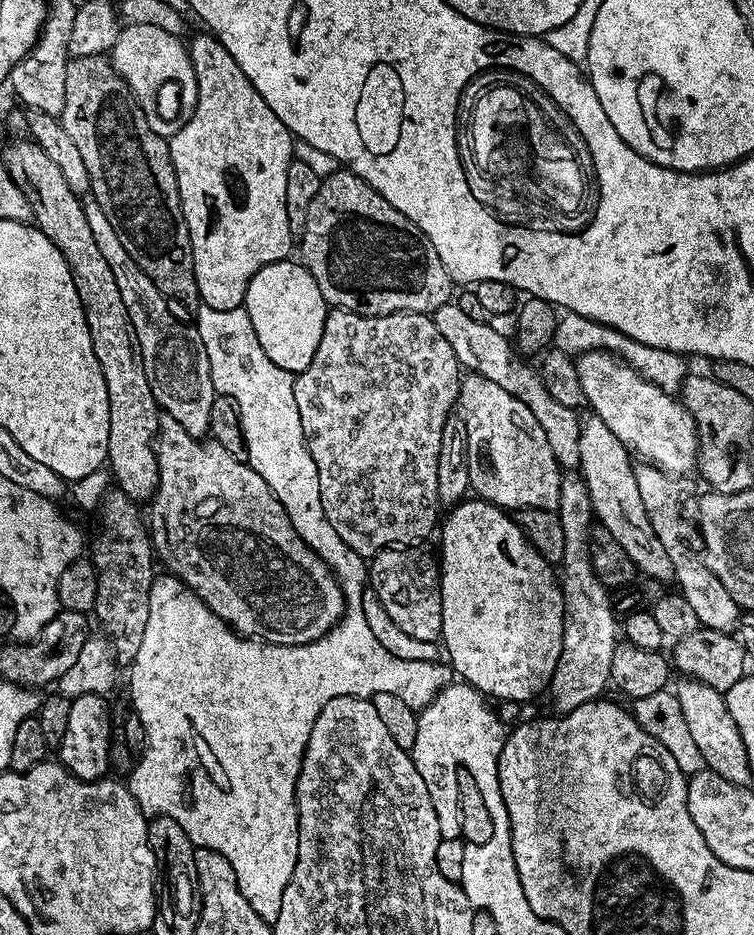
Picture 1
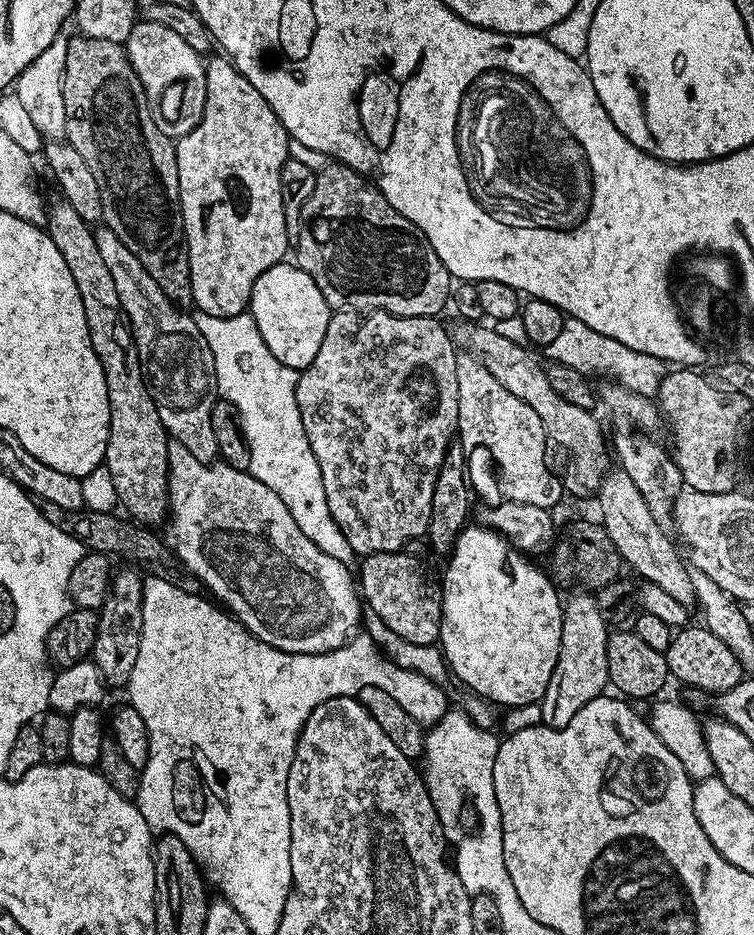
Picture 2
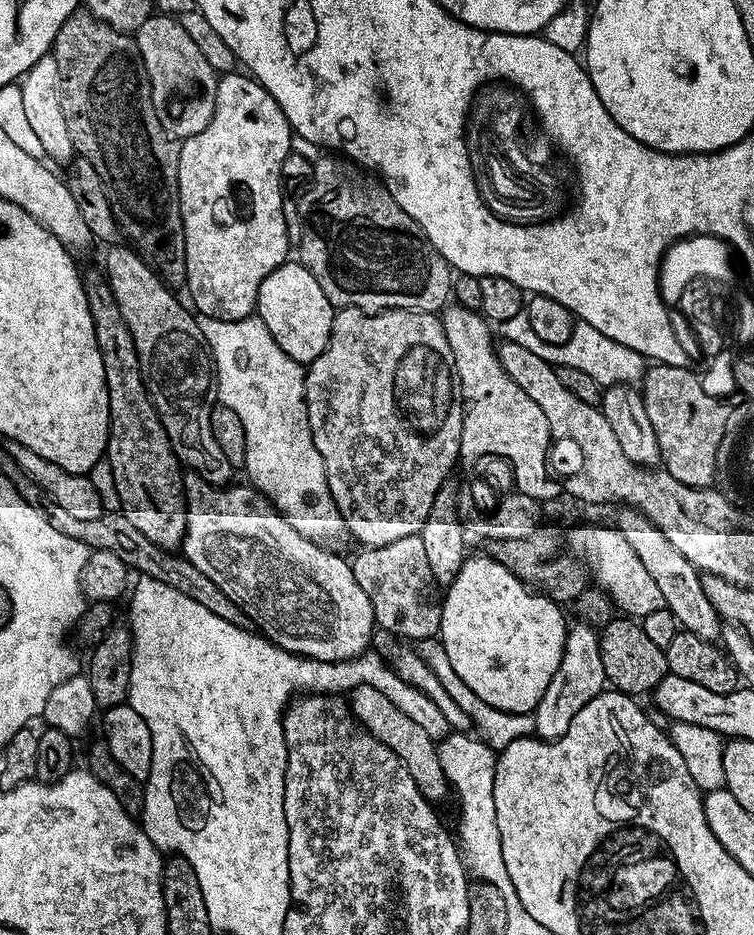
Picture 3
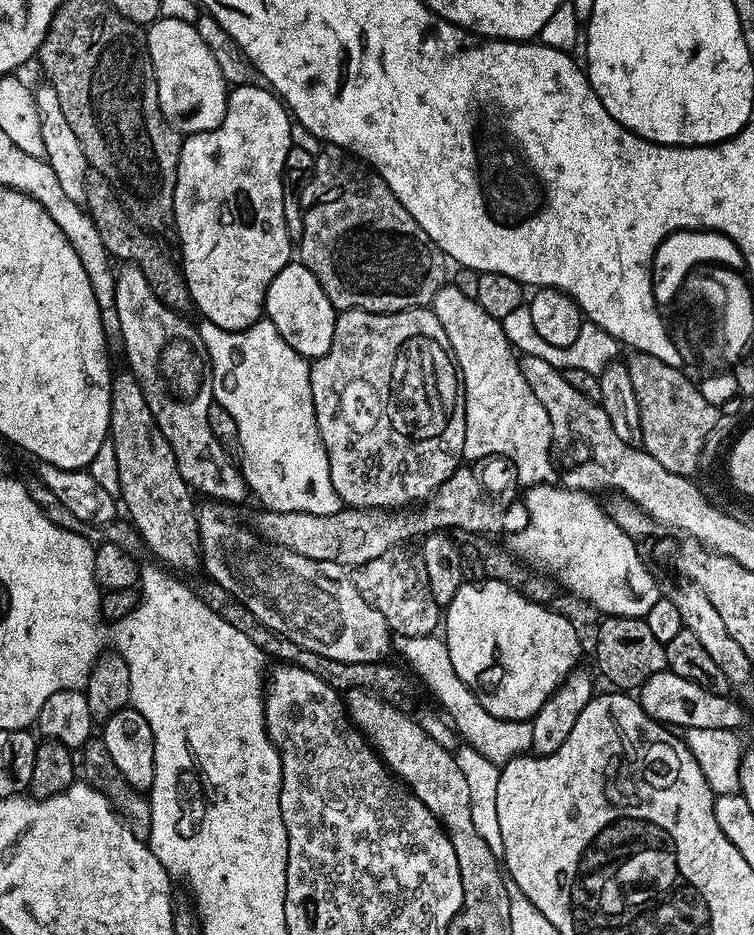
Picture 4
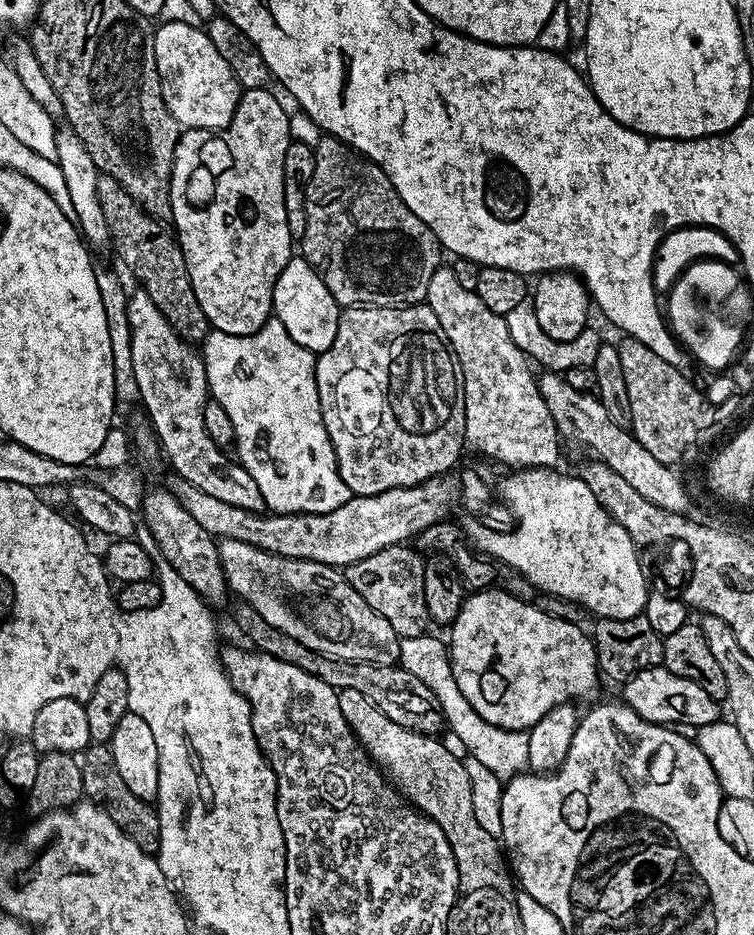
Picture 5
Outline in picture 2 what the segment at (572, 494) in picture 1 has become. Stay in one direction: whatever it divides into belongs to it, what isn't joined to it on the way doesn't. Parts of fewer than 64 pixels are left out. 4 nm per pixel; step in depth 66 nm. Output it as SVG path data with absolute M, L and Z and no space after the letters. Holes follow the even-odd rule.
M580 590L577 596L572 596L563 601L564 617L562 618L562 646L558 650L558 662L554 666L554 674L550 678L550 686L546 686L544 699L540 701L541 718L549 728L561 728L586 706L595 696L601 695L609 687L608 663L606 662L606 646L610 635L609 621L598 610L595 595Z

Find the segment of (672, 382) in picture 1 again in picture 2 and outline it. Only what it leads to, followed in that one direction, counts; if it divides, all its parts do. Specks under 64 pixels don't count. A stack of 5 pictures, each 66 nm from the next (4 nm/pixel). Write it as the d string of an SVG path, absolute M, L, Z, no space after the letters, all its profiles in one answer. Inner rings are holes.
M571 318L565 319L564 328L546 346L548 360L557 364L574 366L574 370L584 373L589 378L604 376L609 381L621 384L639 396L655 397L660 391L660 384L666 375L666 365L663 360L654 358L650 354L642 354L638 350L630 350L630 346L622 346L622 342L614 342L614 338L606 338L598 334L598 330L590 330L582 322Z

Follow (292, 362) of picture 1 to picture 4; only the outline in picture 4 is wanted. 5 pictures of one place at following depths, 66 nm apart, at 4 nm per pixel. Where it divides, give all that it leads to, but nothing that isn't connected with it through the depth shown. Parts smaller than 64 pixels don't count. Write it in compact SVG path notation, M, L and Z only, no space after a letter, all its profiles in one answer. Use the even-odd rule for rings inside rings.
M289 262L266 290L264 316L278 326L278 334L282 334L282 338L305 358L315 358L330 350L337 315L338 310L330 298L326 298L326 290L322 290L318 278L314 278L314 274L310 274L308 267L302 263Z

